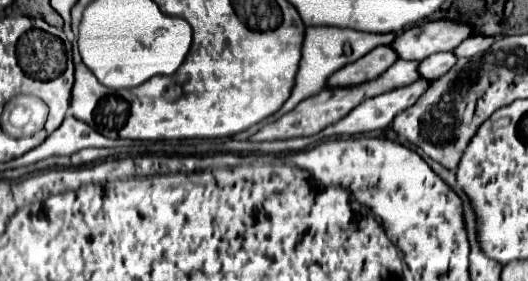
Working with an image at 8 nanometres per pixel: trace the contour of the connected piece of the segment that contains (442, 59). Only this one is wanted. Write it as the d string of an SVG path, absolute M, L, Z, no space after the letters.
M437 52L437 54L431 54L429 58L421 60L421 66L419 66L419 74L423 78L429 78L429 80L437 80L439 76L443 76L445 72L449 72L457 62L457 56L453 52Z

